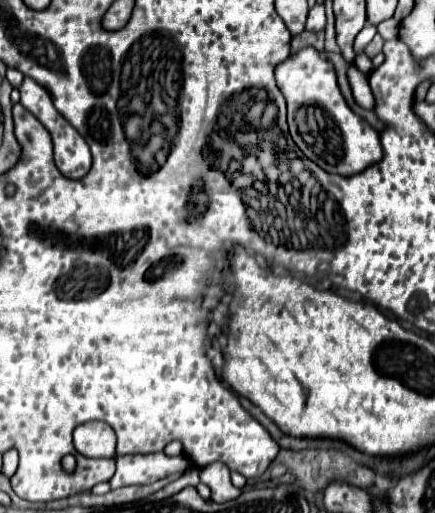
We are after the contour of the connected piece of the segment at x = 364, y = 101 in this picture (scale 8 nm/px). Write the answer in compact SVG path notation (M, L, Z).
M356 65L348 67L348 81L350 81L352 95L354 95L356 103L364 109L372 109L374 107L374 97L372 97L370 85L368 85L368 77L364 77L364 73Z

